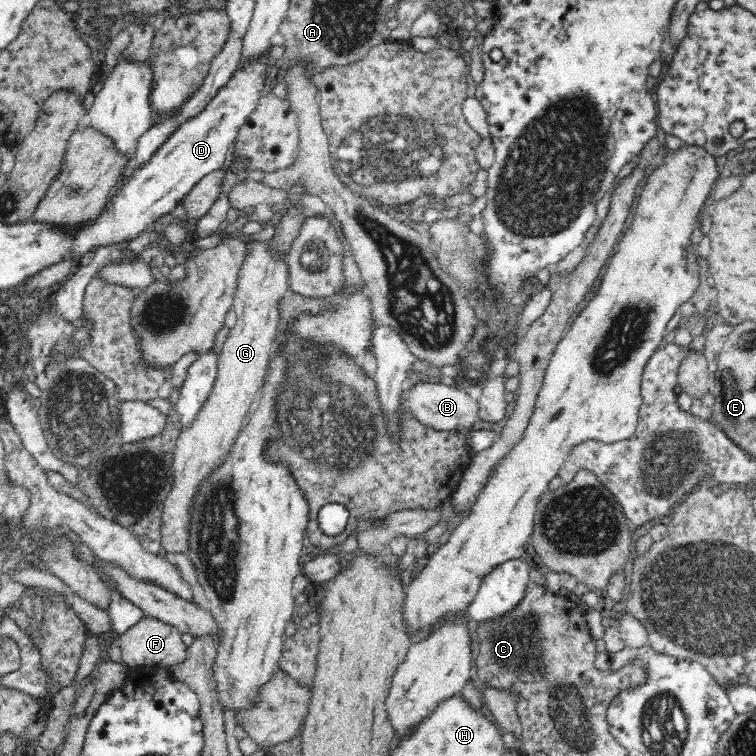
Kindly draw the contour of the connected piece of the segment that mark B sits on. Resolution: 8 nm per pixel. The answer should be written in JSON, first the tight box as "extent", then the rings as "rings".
{"extent":[400,382,479,430],"rings":[[[431,382],[416,383],[401,392],[400,399],[405,402],[405,408],[422,423],[436,430],[460,430],[469,428],[479,418],[479,402],[469,396],[465,388],[446,386]]]}

